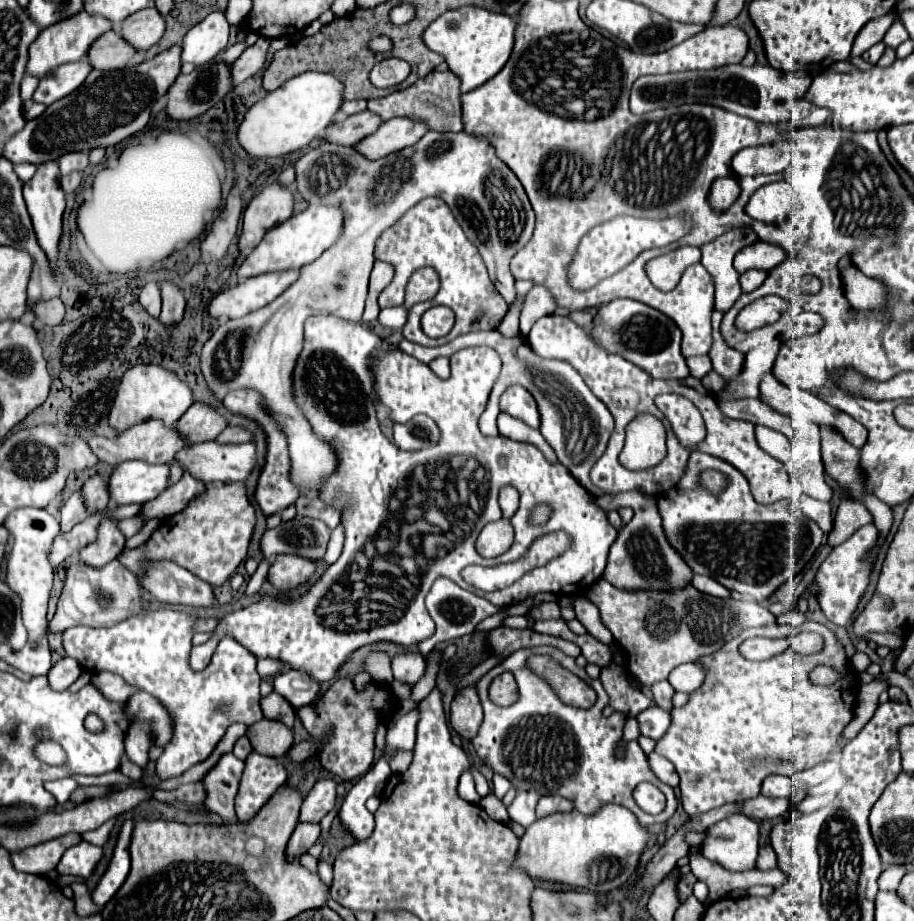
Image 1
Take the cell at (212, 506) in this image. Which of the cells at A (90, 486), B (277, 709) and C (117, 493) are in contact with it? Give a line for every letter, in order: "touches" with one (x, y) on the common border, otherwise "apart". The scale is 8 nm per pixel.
A: apart
B: apart
C: apart

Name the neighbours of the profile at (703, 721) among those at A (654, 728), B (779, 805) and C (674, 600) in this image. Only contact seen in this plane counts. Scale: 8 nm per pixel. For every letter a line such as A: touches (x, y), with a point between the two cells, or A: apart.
A: touches (668, 728)
B: touches (750, 798)
C: touches (733, 638)

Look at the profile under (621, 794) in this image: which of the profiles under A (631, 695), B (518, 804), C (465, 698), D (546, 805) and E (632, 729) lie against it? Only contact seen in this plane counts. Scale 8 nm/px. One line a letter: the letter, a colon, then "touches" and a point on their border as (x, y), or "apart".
A: touches (605, 692)
B: touches (529, 790)
C: touches (482, 711)
D: touches (561, 796)
E: touches (620, 741)

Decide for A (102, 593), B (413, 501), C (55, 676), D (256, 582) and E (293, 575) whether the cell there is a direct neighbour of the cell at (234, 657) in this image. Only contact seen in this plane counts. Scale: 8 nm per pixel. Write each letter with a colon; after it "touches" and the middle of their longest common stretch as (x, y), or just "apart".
A: touches (112, 624)
B: touches (214, 652)
C: touches (75, 660)
D: apart
E: apart

